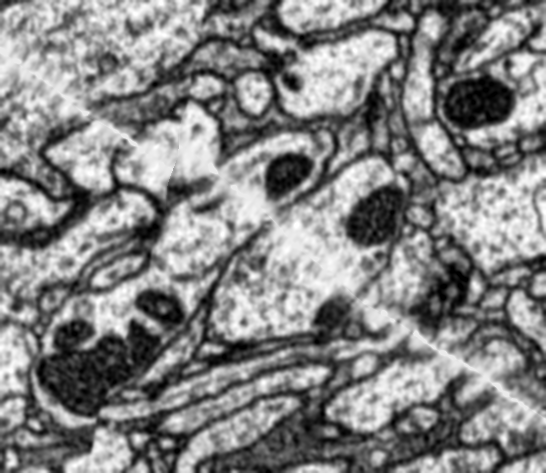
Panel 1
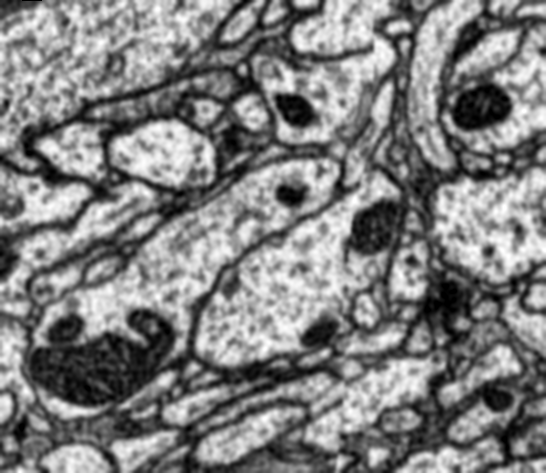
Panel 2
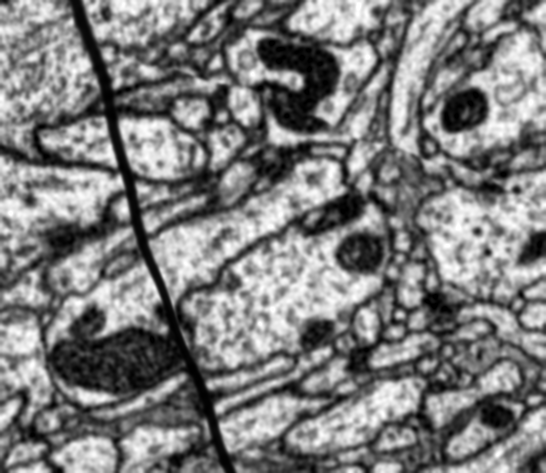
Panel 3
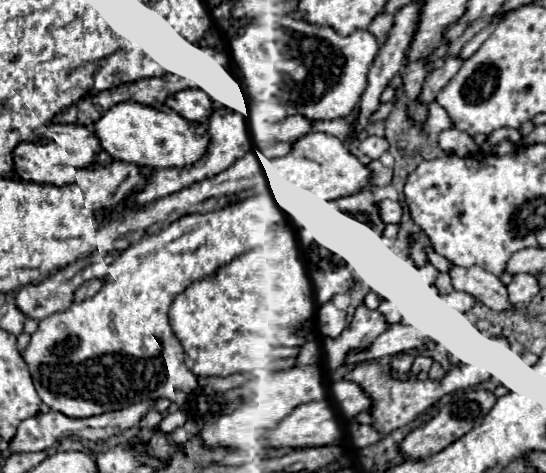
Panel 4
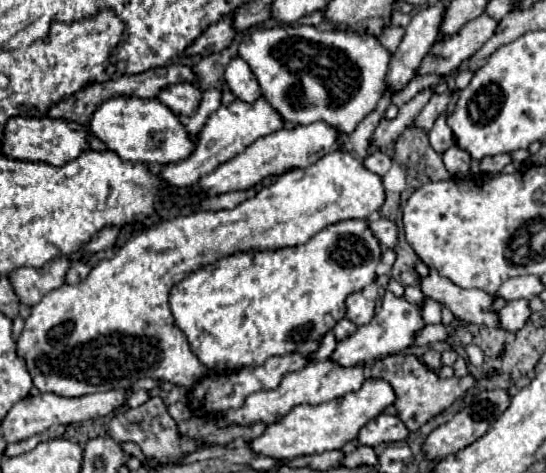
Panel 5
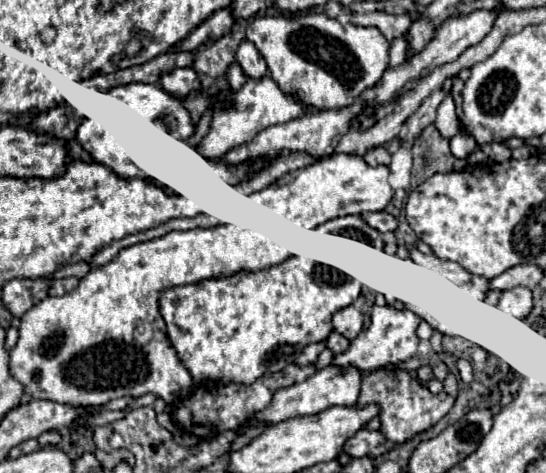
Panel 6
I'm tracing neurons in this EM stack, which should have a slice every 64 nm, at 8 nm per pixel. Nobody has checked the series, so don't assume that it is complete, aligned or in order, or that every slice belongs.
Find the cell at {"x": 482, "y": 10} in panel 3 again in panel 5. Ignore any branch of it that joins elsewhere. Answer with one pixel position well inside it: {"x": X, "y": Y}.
{"x": 452, "y": 54}

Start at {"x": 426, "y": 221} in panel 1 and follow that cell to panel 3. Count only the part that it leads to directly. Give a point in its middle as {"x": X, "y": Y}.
{"x": 403, "y": 243}

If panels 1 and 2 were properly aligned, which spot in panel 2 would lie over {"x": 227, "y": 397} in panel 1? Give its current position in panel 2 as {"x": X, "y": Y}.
{"x": 218, "y": 414}

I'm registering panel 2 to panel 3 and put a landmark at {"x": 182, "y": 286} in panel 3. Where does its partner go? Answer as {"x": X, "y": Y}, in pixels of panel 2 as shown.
{"x": 180, "y": 287}

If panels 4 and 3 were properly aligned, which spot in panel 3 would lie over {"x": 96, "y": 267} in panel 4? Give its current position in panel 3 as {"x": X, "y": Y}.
{"x": 117, "y": 245}

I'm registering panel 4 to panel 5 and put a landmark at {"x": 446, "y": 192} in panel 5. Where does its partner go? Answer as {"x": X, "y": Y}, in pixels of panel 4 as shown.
{"x": 443, "y": 170}

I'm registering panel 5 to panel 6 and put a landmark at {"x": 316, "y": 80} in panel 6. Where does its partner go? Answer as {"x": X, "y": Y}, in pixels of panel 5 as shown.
{"x": 310, "y": 90}

